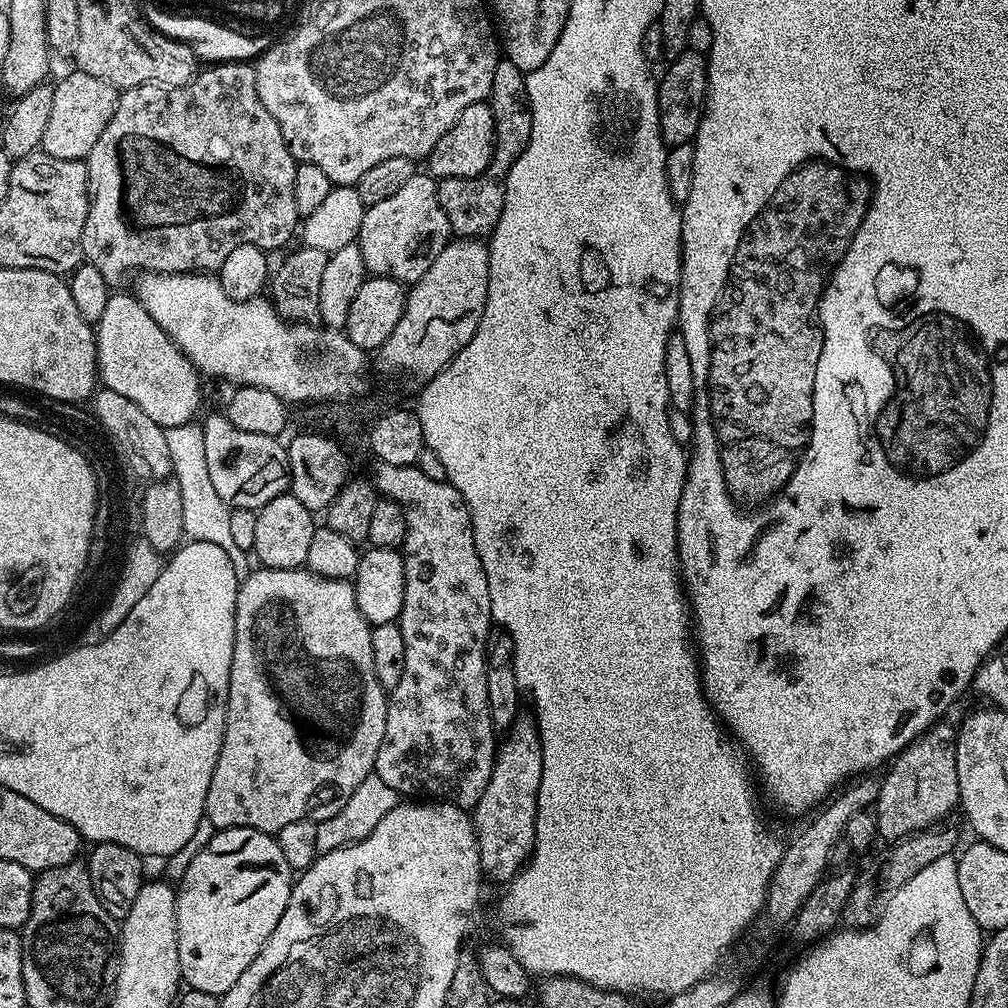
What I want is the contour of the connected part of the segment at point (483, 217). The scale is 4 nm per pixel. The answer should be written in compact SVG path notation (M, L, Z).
M502 58L498 66L494 66L494 82L490 85L490 94L486 102L494 114L496 144L492 147L492 161L487 174L470 178L450 178L437 183L438 206L446 210L446 218L457 237L484 238L496 229L504 205L504 185L492 176L507 176L512 163L520 157L522 150L526 150L530 142L532 115L526 94L525 75L525 72L518 70L518 66L514 66L514 62L507 58Z

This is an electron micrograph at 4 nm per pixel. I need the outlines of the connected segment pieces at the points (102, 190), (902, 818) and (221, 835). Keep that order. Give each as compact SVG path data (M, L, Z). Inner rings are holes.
M216 62L205 70L197 71L191 82L177 88L162 88L159 84L143 84L126 88L114 110L114 118L106 122L106 130L94 142L94 150L86 158L88 165L88 213L86 226L82 230L80 250L87 263L98 266L102 278L110 286L120 286L127 272L203 272L215 273L226 262L226 257L237 246L253 244L265 250L280 248L291 236L298 232L298 213L294 206L294 174L297 160L290 154L286 146L286 138L282 138L282 130L278 122L270 115L270 110L262 106L262 98L258 98L256 85L256 69L248 62Z
M937 722L920 735L912 744L906 745L891 761L889 770L880 780L880 793L874 805L876 828L895 842L911 836L913 832L939 825L960 802L958 790L958 754L956 753L957 729L945 722Z
M221 828L213 831L210 842L206 842L206 846L202 846L202 850L198 850L198 854L194 854L190 866L186 866L186 870L182 874L182 878L176 888L178 966L180 967L181 981L183 981L191 991L205 992L217 998L223 996L225 992L228 992L230 986L234 986L234 982L238 982L238 978L242 978L246 966L250 966L250 962L254 962L254 958L258 958L262 946L269 944L268 939L270 938L270 934L274 934L274 926L278 926L278 918L282 918L282 914L290 902L293 883L294 869L286 862L286 857L283 856L275 835L259 832L253 828Z

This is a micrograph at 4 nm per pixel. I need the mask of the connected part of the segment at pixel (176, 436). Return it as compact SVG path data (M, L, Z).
M196 422L184 424L181 428L165 429L166 444L170 449L173 479L182 493L182 518L185 537L191 541L211 542L226 551L234 567L237 583L249 576L251 570L246 561L246 552L235 545L231 536L228 504L215 493L207 472L206 444L203 427Z

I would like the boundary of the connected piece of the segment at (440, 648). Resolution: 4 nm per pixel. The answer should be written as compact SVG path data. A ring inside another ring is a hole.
M377 463L376 473L370 479L379 495L386 500L393 500L404 512L406 518L406 538L402 555L404 558L405 590L402 594L402 610L399 625L402 630L402 643L406 646L406 662L402 679L388 696L388 713L386 714L386 734L382 734L382 746L378 746L378 758L374 769L375 775L386 782L395 792L404 798L439 798L444 802L457 804L459 808L471 810L475 808L478 798L482 798L482 790L486 790L486 782L490 782L492 767L496 761L498 736L490 722L490 706L486 702L486 670L488 669L488 637L494 628L492 611L490 610L490 586L486 586L486 570L482 566L482 558L478 558L478 550L474 546L472 519L468 513L468 504L462 494L449 484L447 480L434 482L434 478L422 474L415 464L410 466L390 466Z

